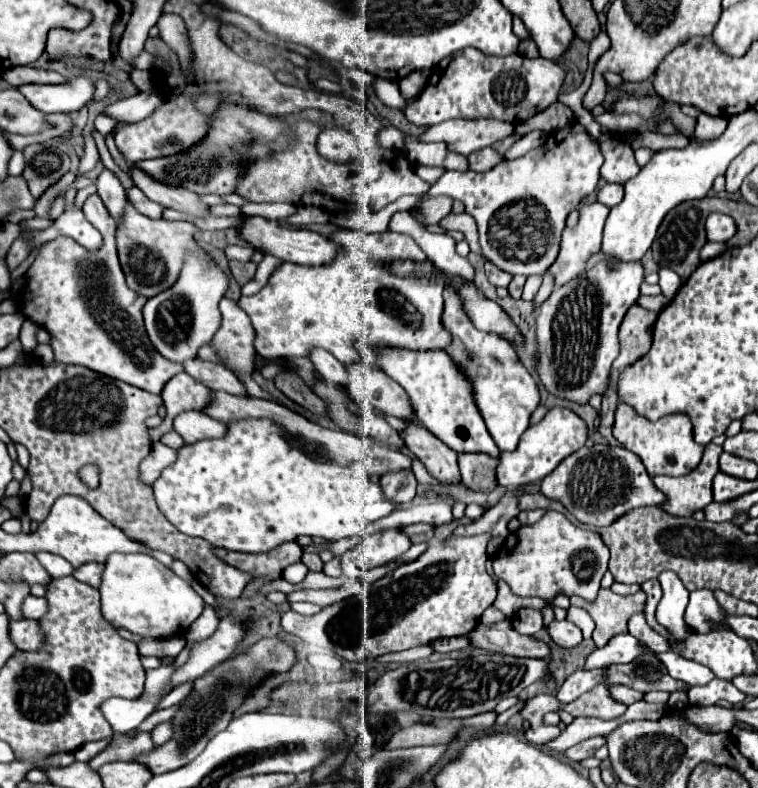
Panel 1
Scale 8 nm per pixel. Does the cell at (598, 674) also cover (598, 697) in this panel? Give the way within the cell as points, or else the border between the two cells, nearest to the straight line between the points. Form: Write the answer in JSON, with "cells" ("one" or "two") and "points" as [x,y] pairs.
{"cells":"two","points":[[562,707],[575,701],[580,695],[587,693],[590,689],[598,685],[606,685]]}

